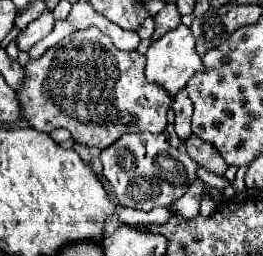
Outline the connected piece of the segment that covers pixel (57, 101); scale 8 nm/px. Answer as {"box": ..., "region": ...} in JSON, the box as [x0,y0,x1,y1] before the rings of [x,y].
{"box":[18,28,172,150],"region":[[[98,28],[76,30],[72,36],[64,38],[58,46],[52,46],[44,52],[40,60],[30,60],[24,66],[26,84],[18,92],[24,118],[28,124],[40,132],[52,132],[54,128],[66,128],[72,132],[72,138],[80,144],[94,146],[98,150],[108,148],[126,132],[164,132],[166,130],[166,112],[172,104],[168,92],[156,84],[148,84],[144,76],[144,56],[134,52],[118,50],[112,40],[102,34]]]}

